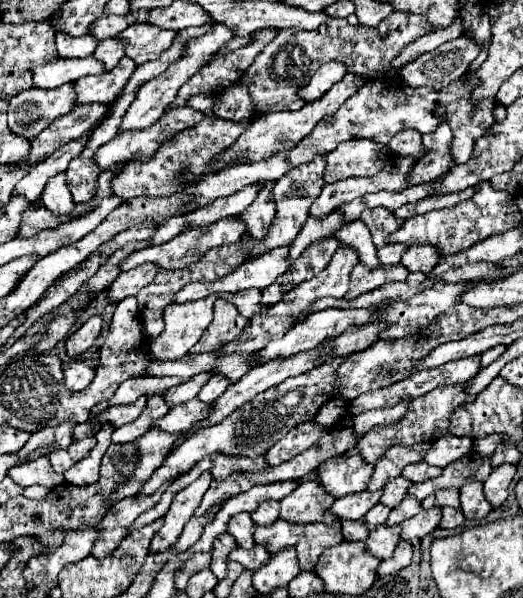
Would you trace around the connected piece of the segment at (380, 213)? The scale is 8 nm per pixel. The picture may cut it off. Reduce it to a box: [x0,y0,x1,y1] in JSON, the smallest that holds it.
[361,208,399,248]

